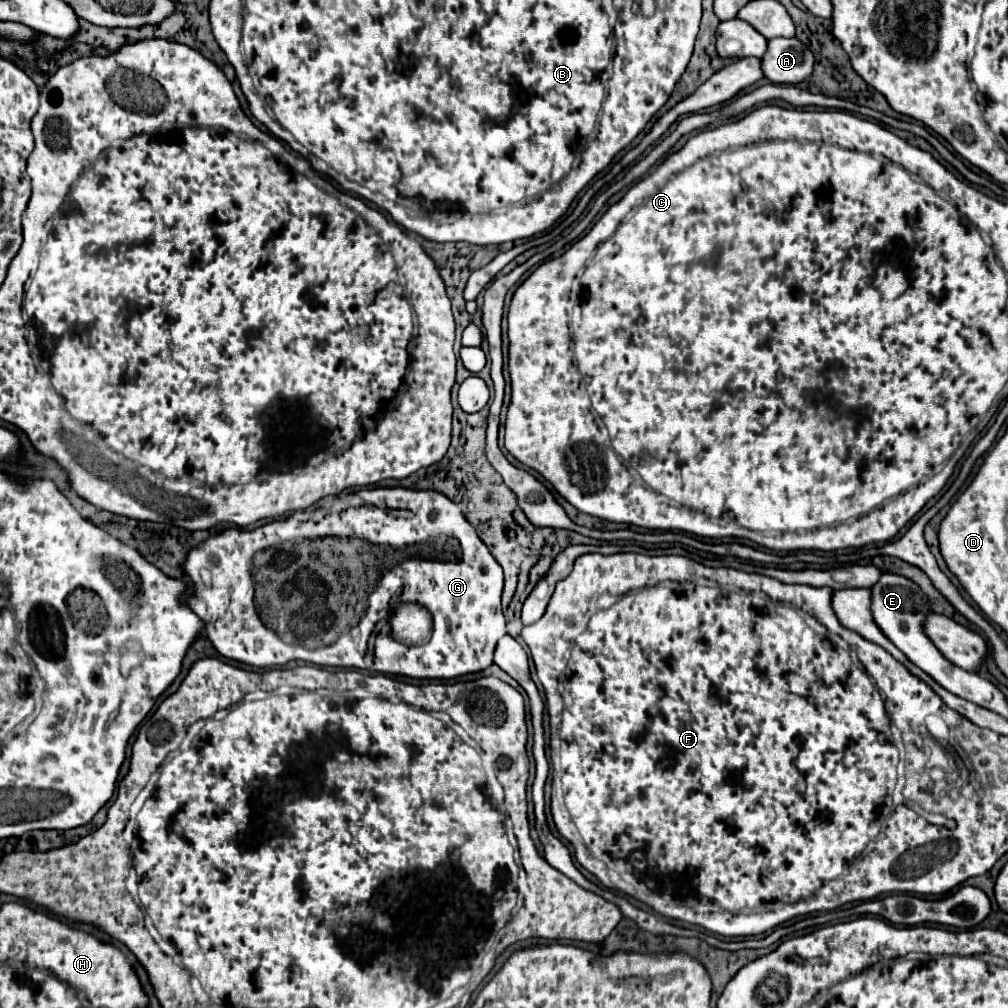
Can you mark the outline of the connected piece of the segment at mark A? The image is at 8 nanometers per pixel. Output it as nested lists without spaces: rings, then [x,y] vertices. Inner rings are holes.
[[[772,38],[762,56],[762,72],[774,84],[800,84],[812,74],[814,56],[798,38]]]

